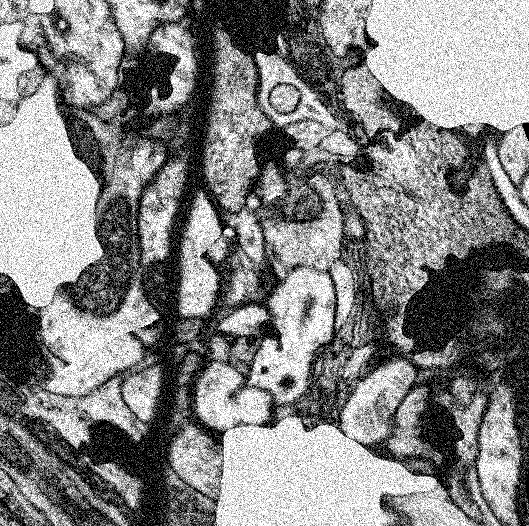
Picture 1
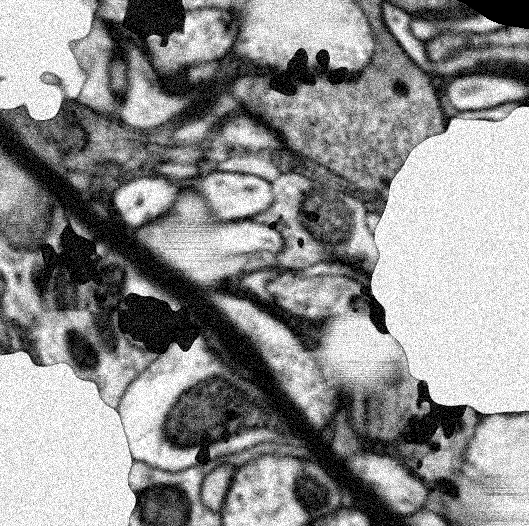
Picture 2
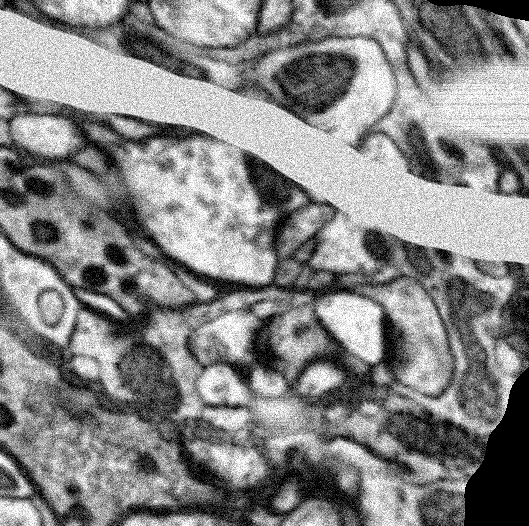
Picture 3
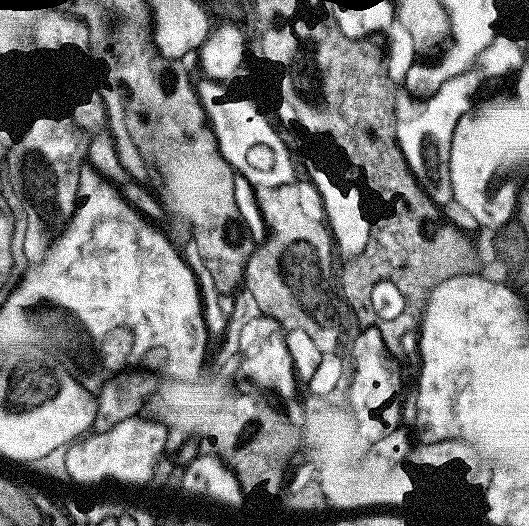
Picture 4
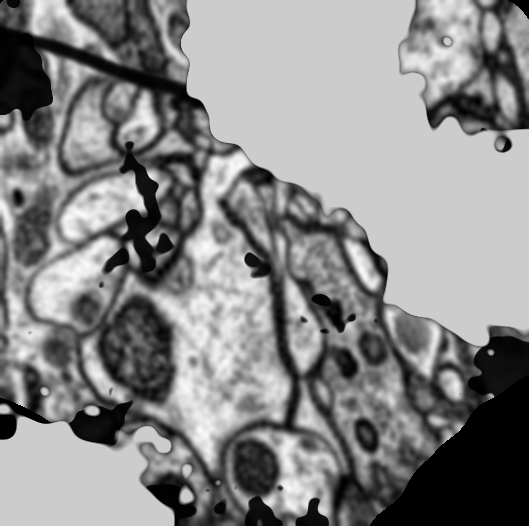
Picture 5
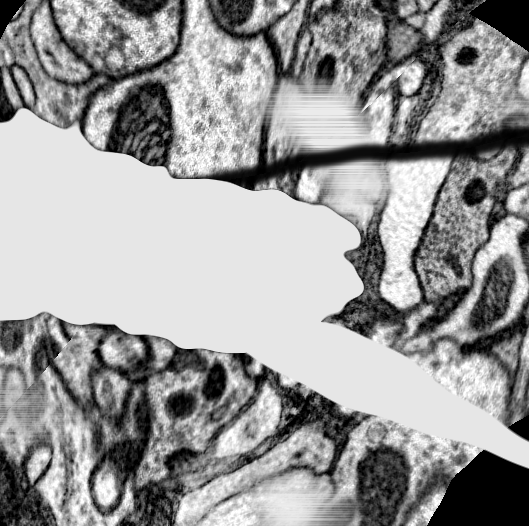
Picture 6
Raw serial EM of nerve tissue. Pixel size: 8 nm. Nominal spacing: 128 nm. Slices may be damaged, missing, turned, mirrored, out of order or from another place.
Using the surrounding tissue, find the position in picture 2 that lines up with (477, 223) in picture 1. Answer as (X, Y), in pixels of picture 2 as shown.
(381, 69)

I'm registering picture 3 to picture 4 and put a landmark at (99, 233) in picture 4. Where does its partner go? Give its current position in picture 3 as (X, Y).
(154, 162)

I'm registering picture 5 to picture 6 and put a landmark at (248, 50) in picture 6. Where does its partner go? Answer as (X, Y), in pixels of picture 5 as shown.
(265, 421)

